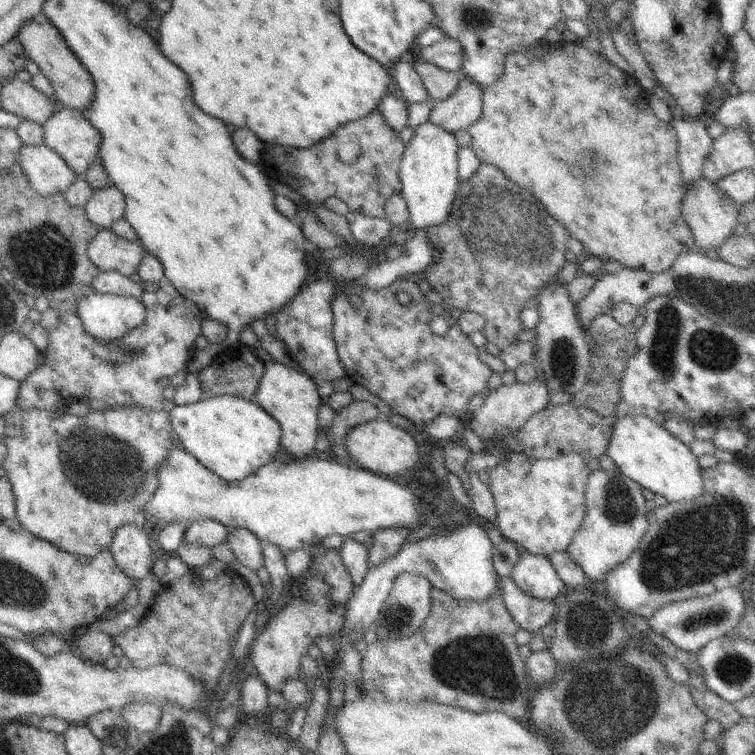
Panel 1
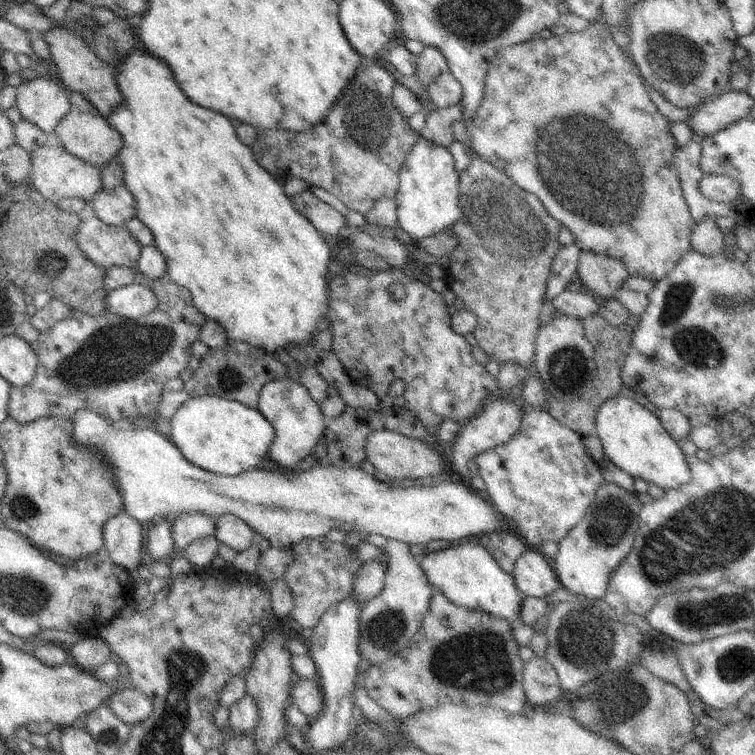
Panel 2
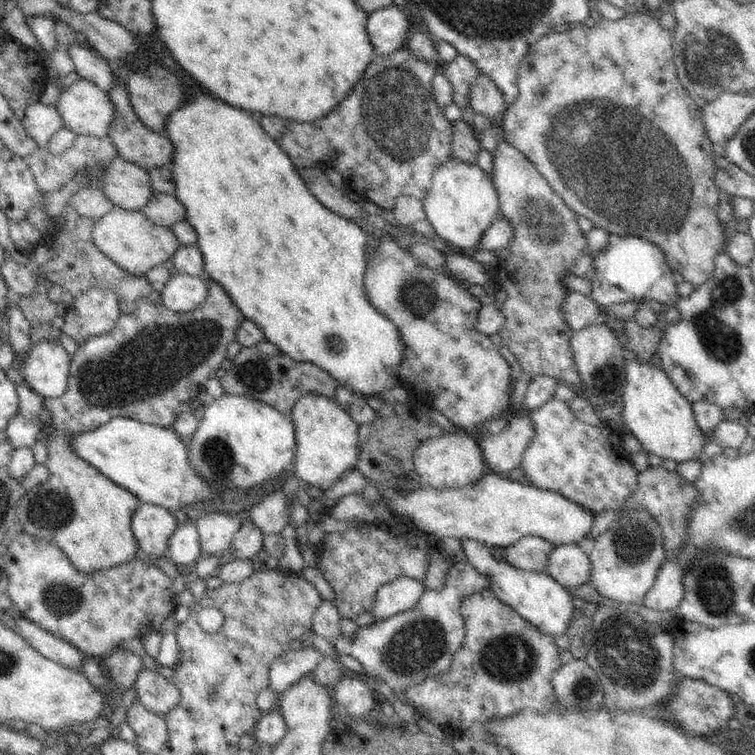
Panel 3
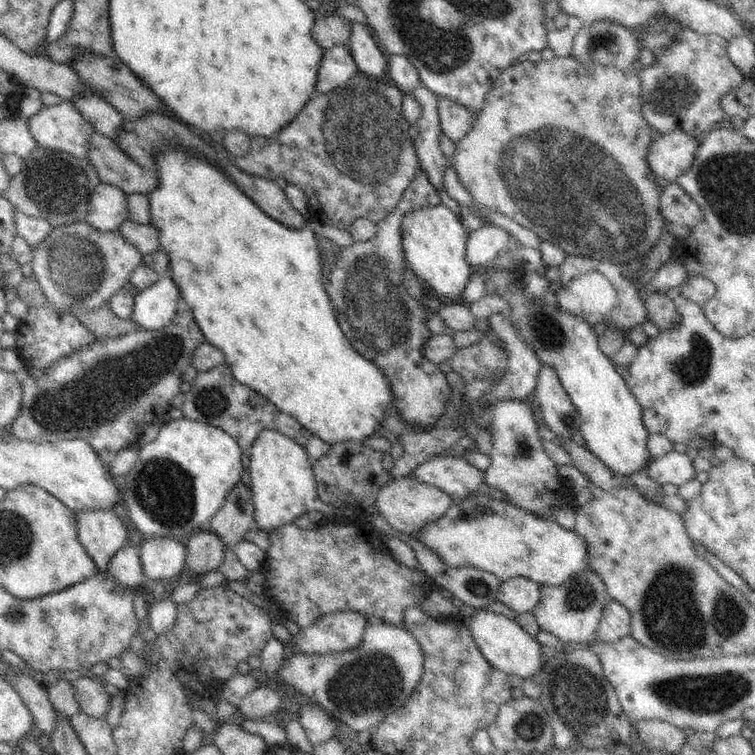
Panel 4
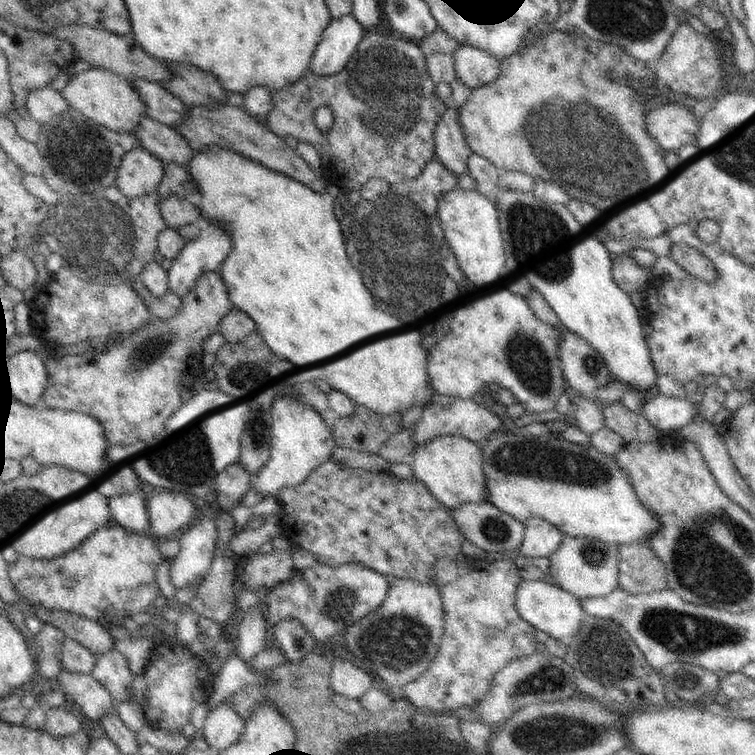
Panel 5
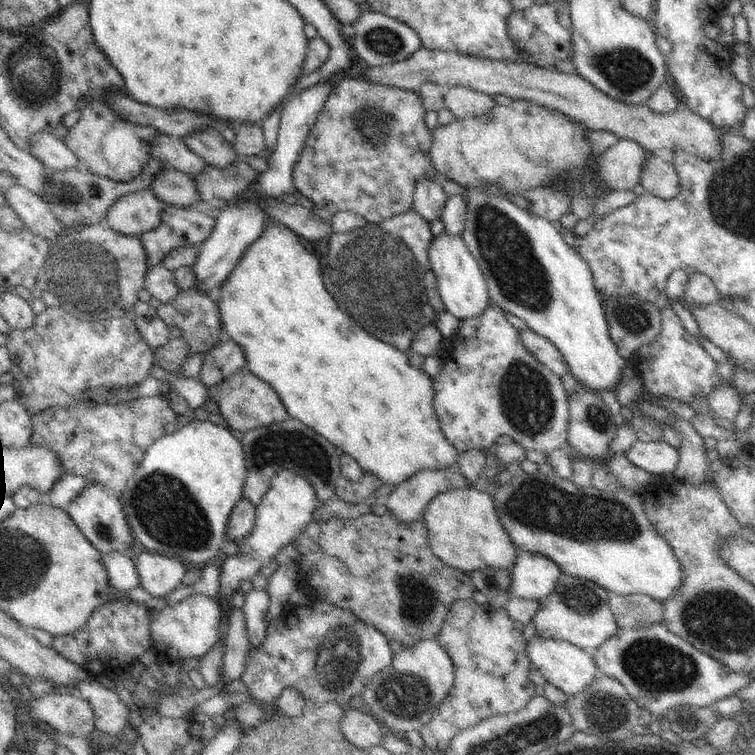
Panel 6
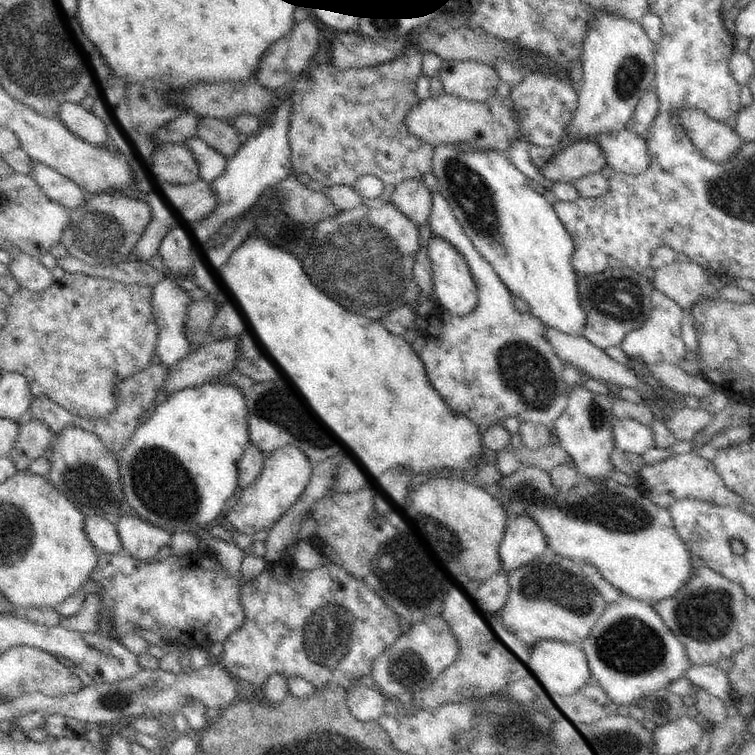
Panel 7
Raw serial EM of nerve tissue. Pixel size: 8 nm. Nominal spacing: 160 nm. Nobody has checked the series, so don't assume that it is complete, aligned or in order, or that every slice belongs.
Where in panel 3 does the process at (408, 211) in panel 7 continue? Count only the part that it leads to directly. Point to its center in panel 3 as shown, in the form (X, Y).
(462, 73)

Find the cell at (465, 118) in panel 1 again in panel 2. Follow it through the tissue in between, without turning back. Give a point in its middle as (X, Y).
(439, 129)

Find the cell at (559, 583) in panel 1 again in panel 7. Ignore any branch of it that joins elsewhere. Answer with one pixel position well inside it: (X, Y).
(525, 543)

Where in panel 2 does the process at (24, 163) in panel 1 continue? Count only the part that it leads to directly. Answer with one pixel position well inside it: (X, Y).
(57, 175)

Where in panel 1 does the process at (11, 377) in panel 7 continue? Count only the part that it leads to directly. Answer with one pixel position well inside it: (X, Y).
(17, 357)

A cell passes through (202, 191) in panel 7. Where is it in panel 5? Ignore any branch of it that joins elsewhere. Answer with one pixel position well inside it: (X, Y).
(176, 182)

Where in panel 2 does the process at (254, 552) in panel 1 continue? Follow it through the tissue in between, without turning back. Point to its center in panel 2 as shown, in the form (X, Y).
(230, 530)

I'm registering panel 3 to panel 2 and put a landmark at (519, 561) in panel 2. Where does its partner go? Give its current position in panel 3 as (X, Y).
(556, 559)

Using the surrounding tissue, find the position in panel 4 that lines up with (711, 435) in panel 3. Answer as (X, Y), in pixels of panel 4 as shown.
(667, 468)

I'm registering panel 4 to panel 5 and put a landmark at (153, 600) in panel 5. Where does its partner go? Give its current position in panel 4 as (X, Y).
(132, 649)

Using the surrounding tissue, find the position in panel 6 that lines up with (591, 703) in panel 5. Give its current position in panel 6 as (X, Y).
(590, 747)

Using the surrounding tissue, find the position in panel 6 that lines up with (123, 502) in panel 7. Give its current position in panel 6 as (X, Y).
(127, 536)

